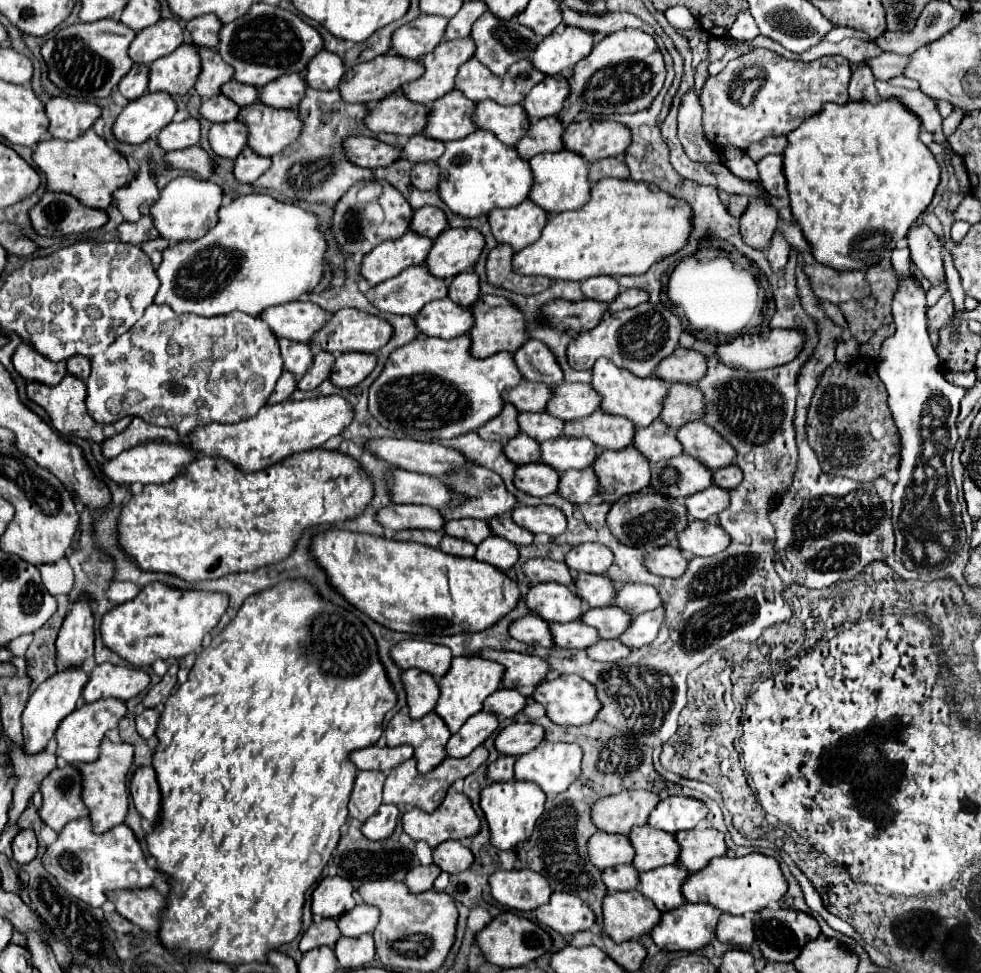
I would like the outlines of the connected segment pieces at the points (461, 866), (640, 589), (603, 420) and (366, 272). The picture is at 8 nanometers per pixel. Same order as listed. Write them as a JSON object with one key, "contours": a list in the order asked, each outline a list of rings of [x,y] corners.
{"contours":[[[[444,841],[432,851],[432,863],[450,875],[468,869],[468,863],[472,863],[472,859],[472,851],[468,851],[468,847],[460,841]]],[[[626,583],[616,591],[612,605],[624,609],[628,615],[634,617],[644,611],[660,607],[660,595],[656,595],[656,589],[650,585]]],[[[600,409],[584,419],[564,423],[564,437],[590,439],[598,449],[622,449],[632,443],[632,423],[618,415],[604,415]]],[[[408,231],[400,239],[384,241],[372,253],[364,255],[360,273],[370,285],[378,285],[410,265],[422,265],[430,247],[432,241],[428,237],[420,237]]]]}

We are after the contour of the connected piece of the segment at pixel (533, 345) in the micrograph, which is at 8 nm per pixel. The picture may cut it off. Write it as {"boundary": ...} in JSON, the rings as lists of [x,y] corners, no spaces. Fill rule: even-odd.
{"boundary":[[[526,341],[518,351],[514,351],[514,363],[526,381],[540,381],[548,387],[564,381],[554,355],[540,341]]]}

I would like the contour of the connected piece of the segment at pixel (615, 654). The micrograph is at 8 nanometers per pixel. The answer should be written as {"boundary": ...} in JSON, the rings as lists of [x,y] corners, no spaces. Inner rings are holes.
{"boundary":[[[610,639],[610,641],[596,641],[592,647],[586,649],[586,653],[594,661],[616,663],[630,653],[630,647],[624,647],[624,643],[620,643],[618,639]]]}

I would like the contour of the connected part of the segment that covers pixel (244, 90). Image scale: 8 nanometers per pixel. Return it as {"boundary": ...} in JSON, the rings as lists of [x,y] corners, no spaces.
{"boundary":[[[234,79],[228,81],[228,83],[224,83],[220,87],[220,93],[226,95],[228,99],[232,99],[234,103],[238,103],[238,107],[252,105],[258,99],[258,89],[248,87],[248,85],[242,85],[242,83],[236,83]]]}

